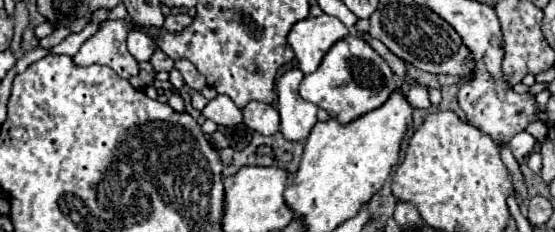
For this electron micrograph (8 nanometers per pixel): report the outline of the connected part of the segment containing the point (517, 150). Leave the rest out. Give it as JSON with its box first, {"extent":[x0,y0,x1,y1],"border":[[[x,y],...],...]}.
{"extent":[508,132,536,162],"border":[[[520,132],[520,134],[516,134],[516,136],[510,140],[508,146],[510,146],[514,158],[516,158],[518,162],[524,162],[524,160],[528,158],[528,154],[534,150],[536,140],[534,140],[528,132]]]}

